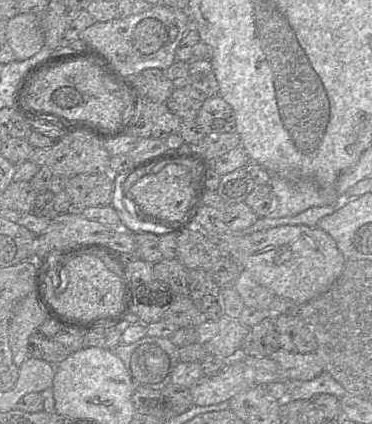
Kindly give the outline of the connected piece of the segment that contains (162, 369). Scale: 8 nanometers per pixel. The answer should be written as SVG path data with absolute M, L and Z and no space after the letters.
M145 336L131 343L120 343L113 349L123 361L134 387L163 389L171 383L171 378L178 360L178 347L166 337Z

